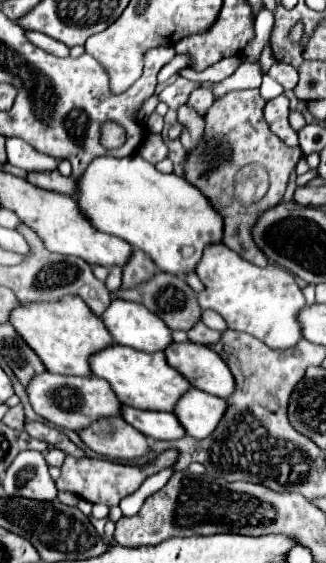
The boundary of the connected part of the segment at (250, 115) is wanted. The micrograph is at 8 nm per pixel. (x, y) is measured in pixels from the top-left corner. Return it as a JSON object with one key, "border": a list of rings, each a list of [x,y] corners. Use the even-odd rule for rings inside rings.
{"border":[[[238,90],[238,92],[228,92],[224,98],[214,100],[212,108],[206,114],[206,132],[204,140],[200,142],[198,150],[186,158],[186,174],[184,178],[198,186],[202,194],[212,202],[212,206],[222,214],[224,218],[224,244],[234,250],[242,260],[256,264],[256,266],[266,266],[268,260],[254,246],[254,238],[250,238],[250,230],[254,228],[254,222],[258,222],[260,214],[266,212],[266,208],[276,206],[286,190],[288,176],[292,168],[296,166],[300,158],[300,148],[290,148],[286,146],[266,124],[262,116],[266,100],[260,96],[258,90]],[[258,162],[262,164],[268,174],[270,174],[270,188],[268,194],[262,198],[262,206],[244,206],[236,194],[234,194],[234,176],[236,172],[250,164]]]}

